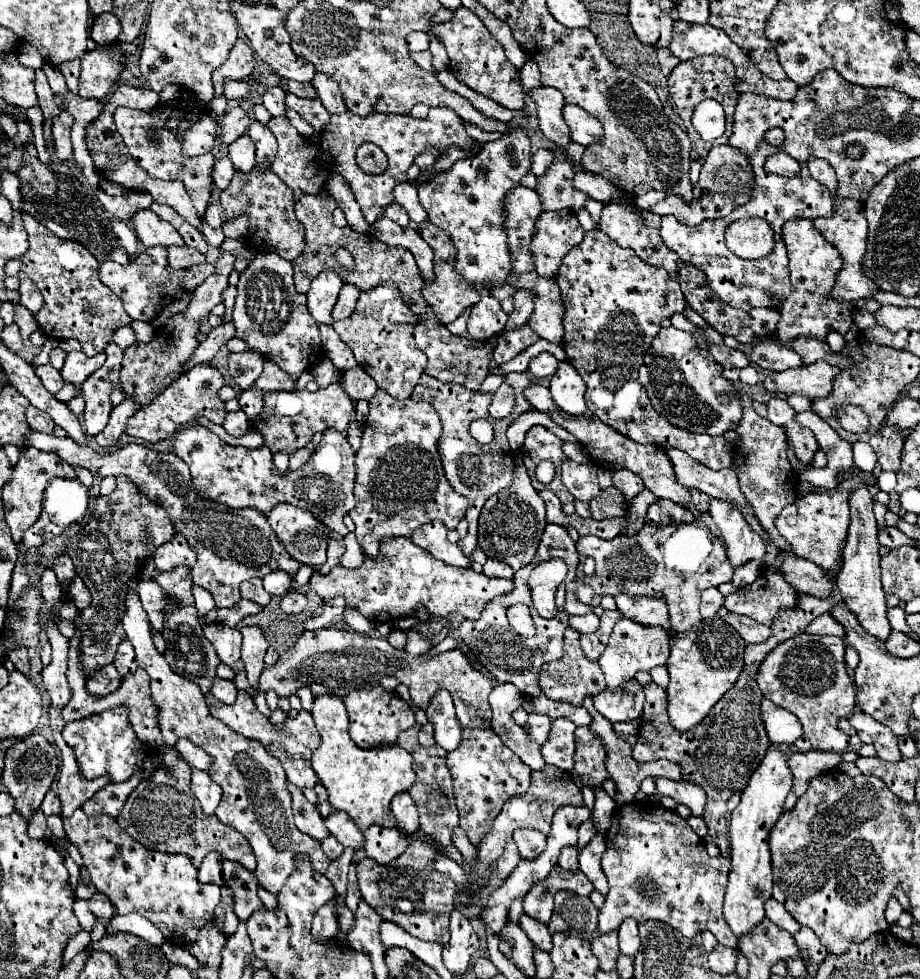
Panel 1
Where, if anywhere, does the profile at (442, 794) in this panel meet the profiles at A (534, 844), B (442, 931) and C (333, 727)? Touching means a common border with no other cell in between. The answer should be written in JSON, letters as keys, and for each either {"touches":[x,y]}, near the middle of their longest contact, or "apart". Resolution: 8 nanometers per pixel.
{"A":"apart","B":{"touches":[434,842]},"C":{"touches":[412,762]}}

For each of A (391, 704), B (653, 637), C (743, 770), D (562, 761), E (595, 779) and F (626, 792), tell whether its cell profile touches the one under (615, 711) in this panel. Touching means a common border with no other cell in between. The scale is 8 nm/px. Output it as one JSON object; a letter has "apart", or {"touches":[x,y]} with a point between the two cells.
{"A":"apart","B":{"touches":[619,686]},"C":{"touches":[643,703]},"D":"apart","E":"apart","F":{"touches":[599,712]}}

